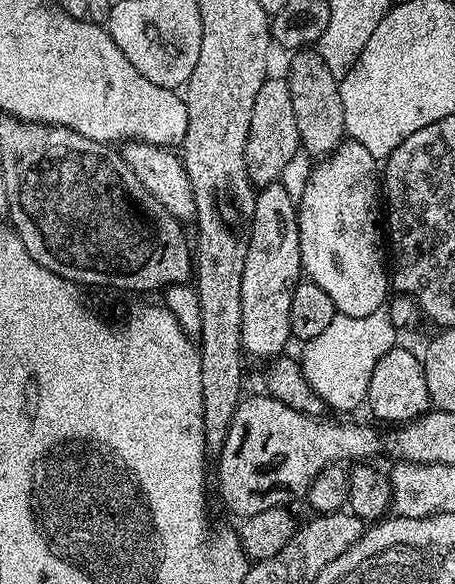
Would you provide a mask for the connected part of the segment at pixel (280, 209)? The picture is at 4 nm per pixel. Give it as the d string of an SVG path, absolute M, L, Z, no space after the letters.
M282 183L263 186L256 196L254 215L251 221L251 237L247 247L246 264L242 271L242 337L243 350L256 357L271 359L285 352L287 341L291 340L290 302L293 289L302 279L300 225L297 223L298 207L288 195Z

